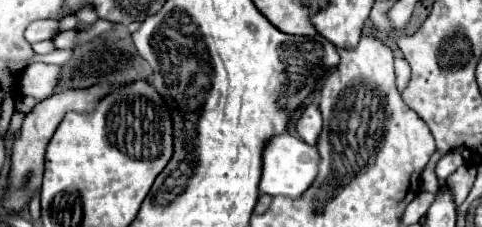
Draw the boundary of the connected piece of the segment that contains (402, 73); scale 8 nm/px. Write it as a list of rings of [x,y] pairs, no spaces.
[[[395,59],[395,73],[397,73],[397,87],[403,89],[411,77],[411,71],[409,71],[409,65],[405,59]]]

